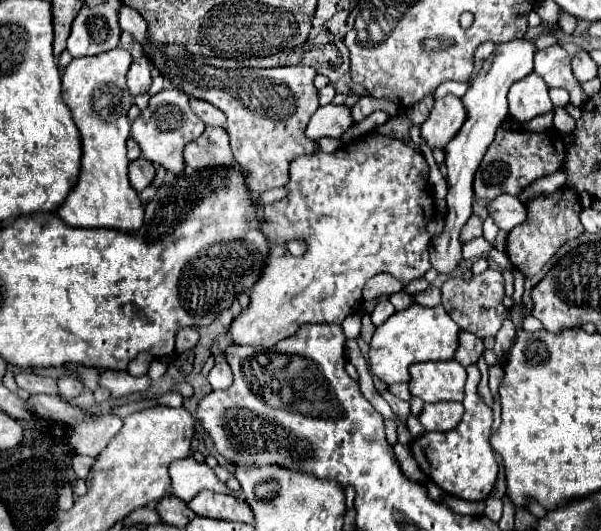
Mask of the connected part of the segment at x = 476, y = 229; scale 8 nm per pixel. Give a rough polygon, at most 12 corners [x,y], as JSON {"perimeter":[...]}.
{"perimeter":[[471,217],[461,229],[463,243],[483,235],[483,221]]}

